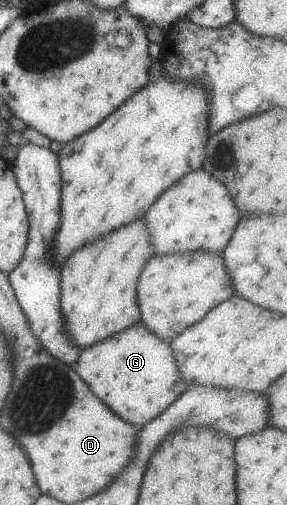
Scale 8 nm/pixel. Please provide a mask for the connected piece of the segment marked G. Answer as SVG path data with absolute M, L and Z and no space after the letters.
M140 320L84 347L73 367L98 400L137 428L168 408L188 388L179 375L169 343L152 334Z

